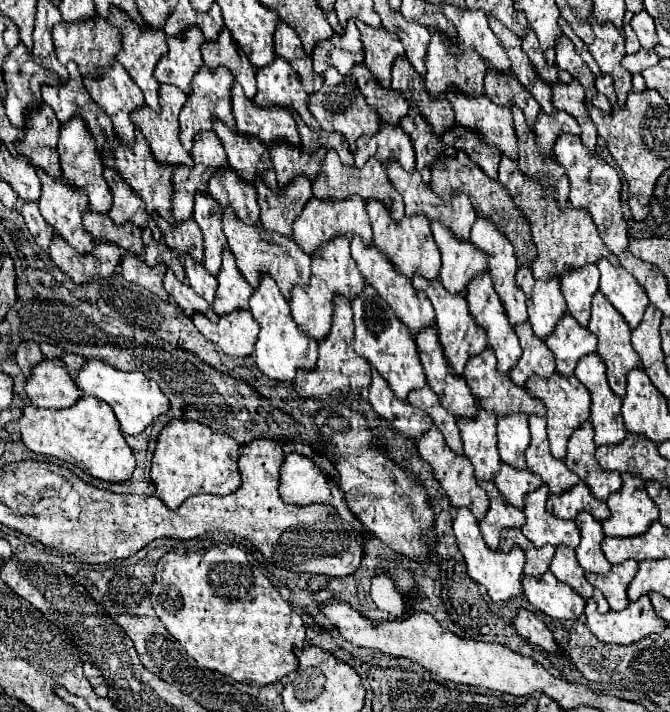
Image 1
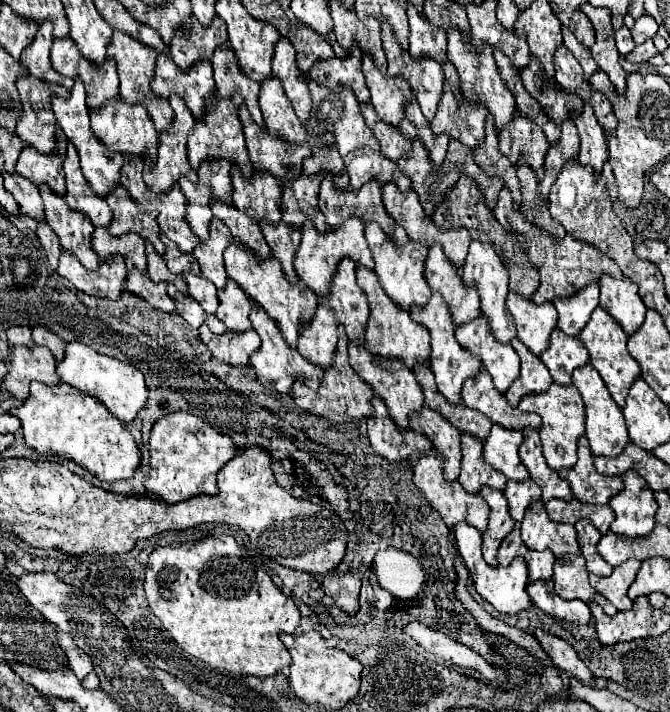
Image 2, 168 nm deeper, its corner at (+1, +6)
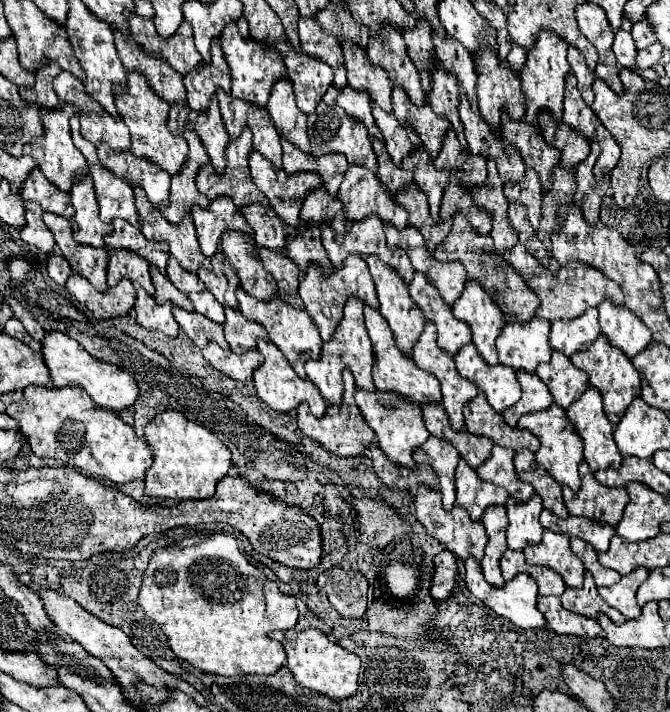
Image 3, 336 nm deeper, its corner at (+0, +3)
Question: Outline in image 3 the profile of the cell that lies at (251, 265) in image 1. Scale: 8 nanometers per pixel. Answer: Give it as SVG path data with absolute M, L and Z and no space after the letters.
M238 289L238 301L240 301L240 313L244 317L248 317L248 321L260 323L266 329L270 341L284 353L284 357L288 359L292 369L298 373L298 377L306 379L304 363L308 359L318 359L320 351L322 351L322 339L318 335L318 329L312 325L312 319L308 317L308 313L304 309L290 307L288 303L280 301L278 297L276 297L276 301L268 301L268 305L264 305L262 301L252 301L252 297L248 297L248 293L244 293L244 289Z

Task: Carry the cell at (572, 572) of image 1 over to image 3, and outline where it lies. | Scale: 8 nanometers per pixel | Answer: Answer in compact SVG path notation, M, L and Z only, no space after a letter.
M586 571L584 575L584 587L582 589L566 589L562 595L562 605L564 609L584 615L584 617L592 617L596 619L598 613L608 615L616 625L622 625L626 619L622 617L622 613L618 613L616 609L612 609L608 603L604 603L604 599L598 595L596 583L592 581L592 575Z

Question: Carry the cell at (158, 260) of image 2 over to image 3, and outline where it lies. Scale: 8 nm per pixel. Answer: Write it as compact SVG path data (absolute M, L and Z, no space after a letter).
M150 269L150 273L152 273L154 287L156 287L156 297L154 297L154 299L160 301L160 305L166 303L166 301L170 301L172 305L176 305L176 307L180 307L180 309L192 311L192 303L190 303L188 295L180 293L180 291L172 285L172 281L168 281L168 277L156 273L156 269Z

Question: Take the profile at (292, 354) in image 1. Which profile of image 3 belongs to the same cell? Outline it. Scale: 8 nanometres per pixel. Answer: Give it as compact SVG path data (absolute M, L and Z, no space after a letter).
M258 341L258 351L264 355L264 363L254 373L254 389L256 389L256 395L268 407L272 407L274 411L280 411L280 413L288 413L288 411L296 409L302 401L306 401L310 405L312 415L320 419L326 413L326 401L320 397L320 393L316 393L316 387L310 381L304 381L304 379L296 377L294 369L288 365L286 357L270 341Z

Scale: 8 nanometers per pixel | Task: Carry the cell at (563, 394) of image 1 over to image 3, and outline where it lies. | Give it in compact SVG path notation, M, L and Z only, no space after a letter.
M552 405L544 413L530 413L528 417L522 417L518 421L518 429L526 429L540 439L536 463L540 467L544 467L554 477L556 483L566 485L572 491L578 491L580 489L578 465L582 461L582 445L580 445L580 437L576 437L576 433L572 433L572 425L568 425L568 421L566 421L566 411L560 409L558 405Z

